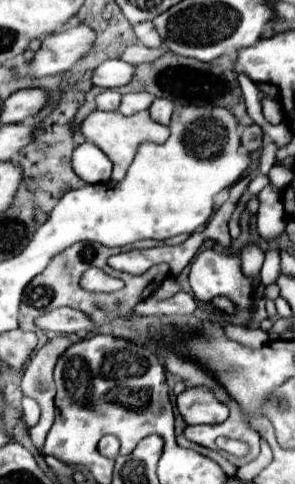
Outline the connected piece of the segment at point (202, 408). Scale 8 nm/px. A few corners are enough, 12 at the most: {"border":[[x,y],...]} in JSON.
{"border":[[187,389],[177,409],[187,425],[215,425],[229,415],[209,389]]}

